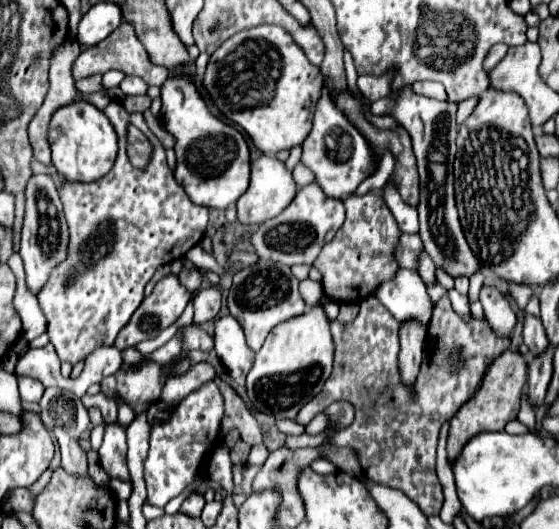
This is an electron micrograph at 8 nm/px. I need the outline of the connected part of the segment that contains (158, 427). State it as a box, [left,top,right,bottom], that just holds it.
[143,382,223,508]

